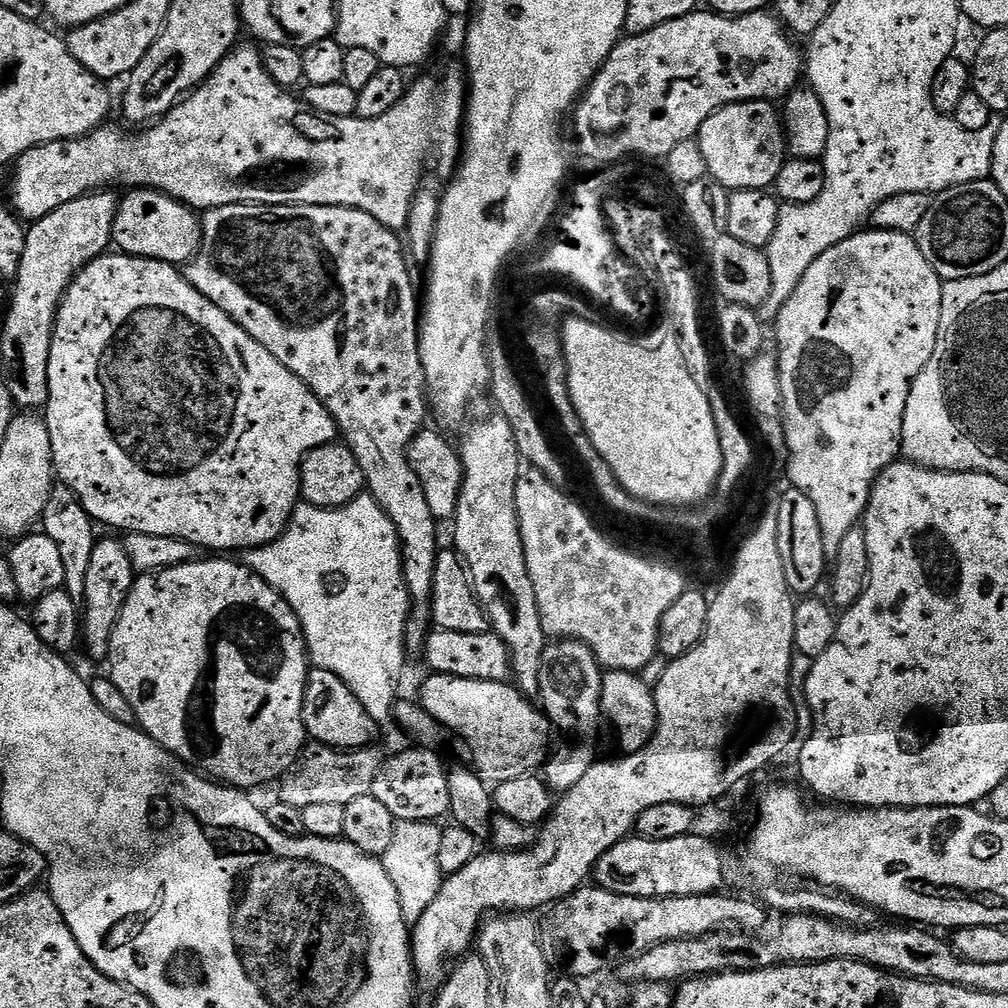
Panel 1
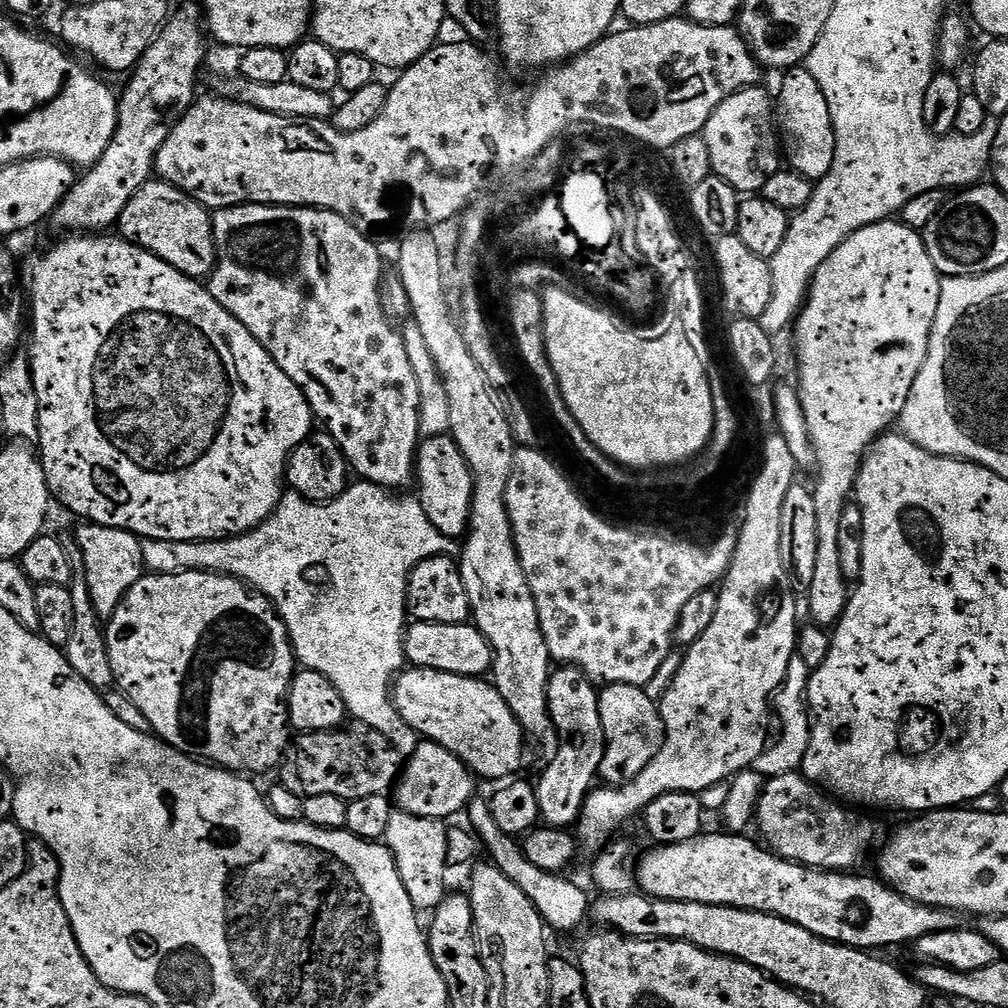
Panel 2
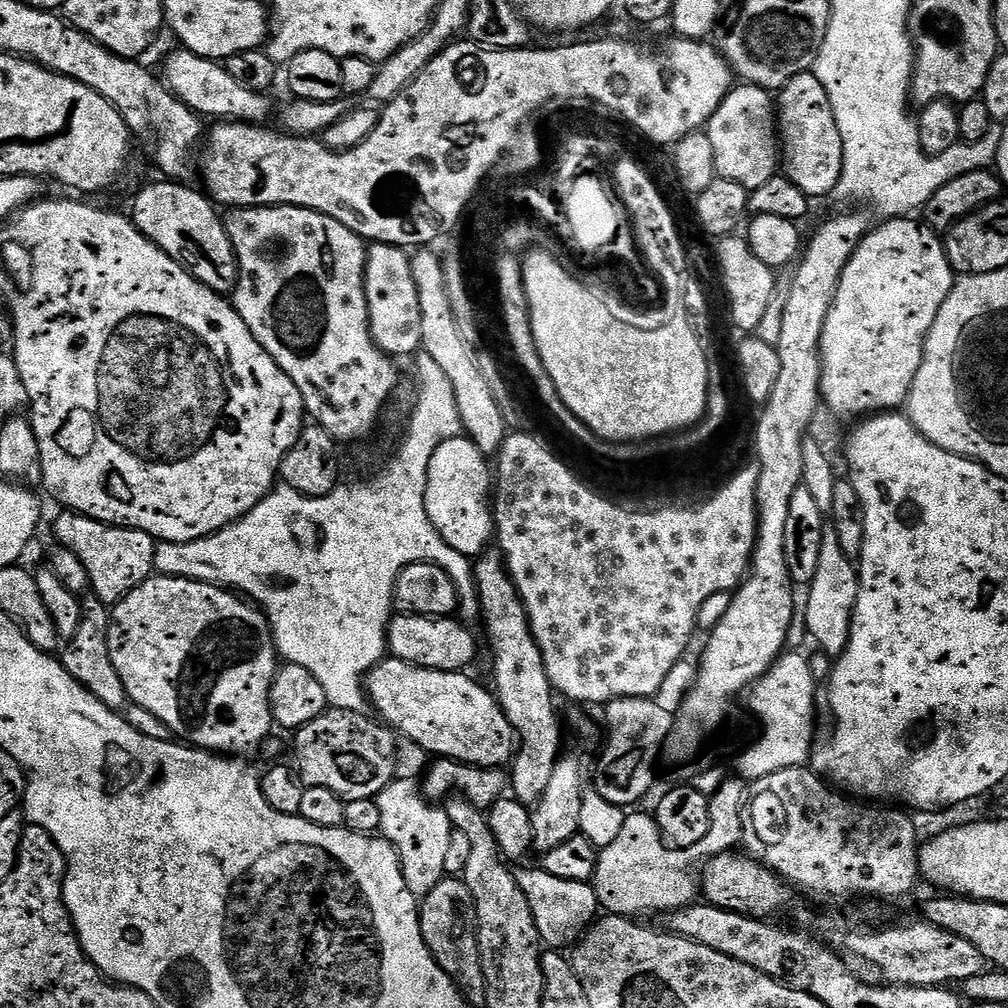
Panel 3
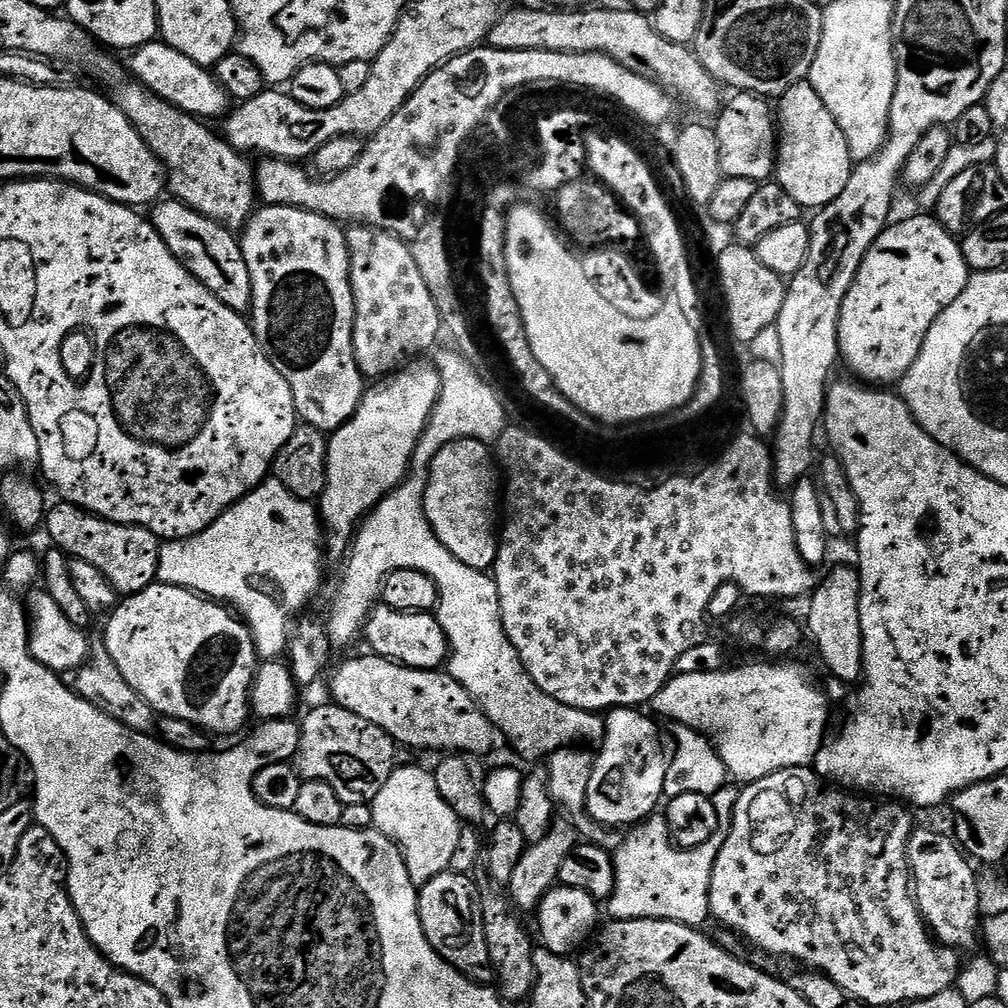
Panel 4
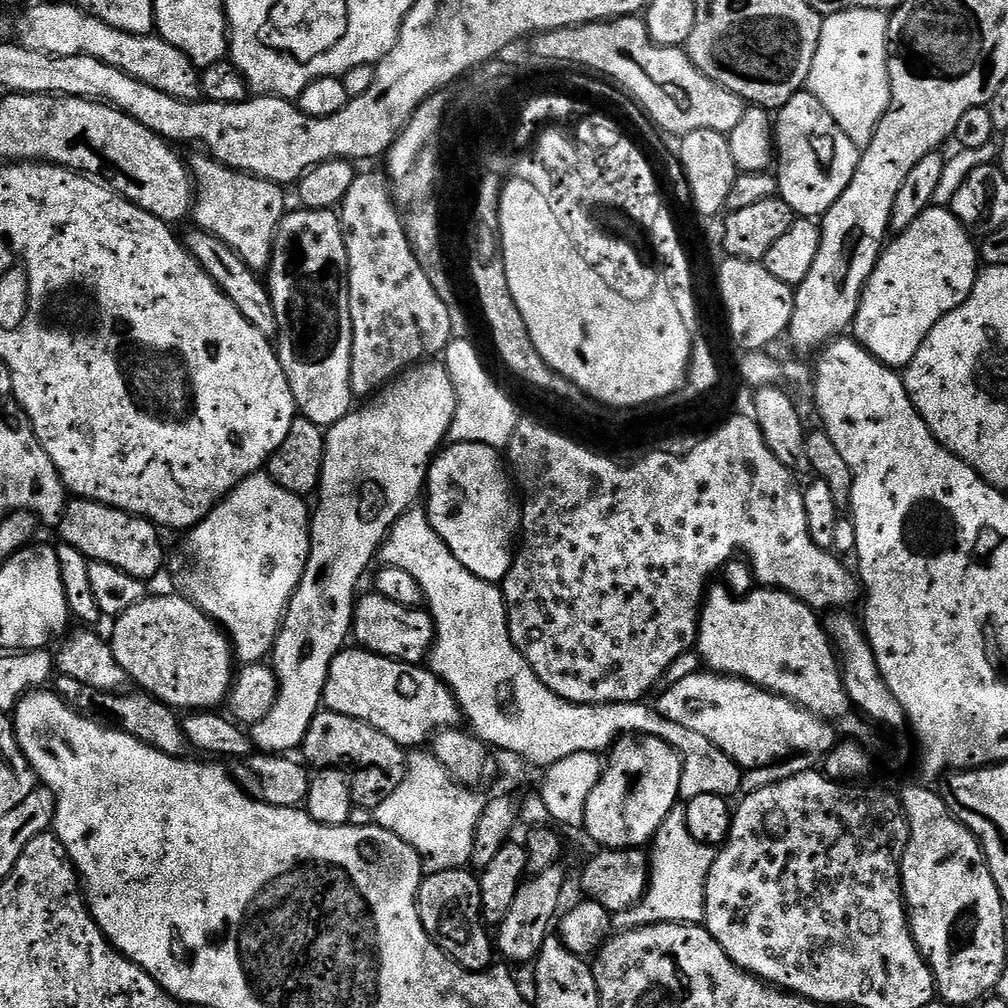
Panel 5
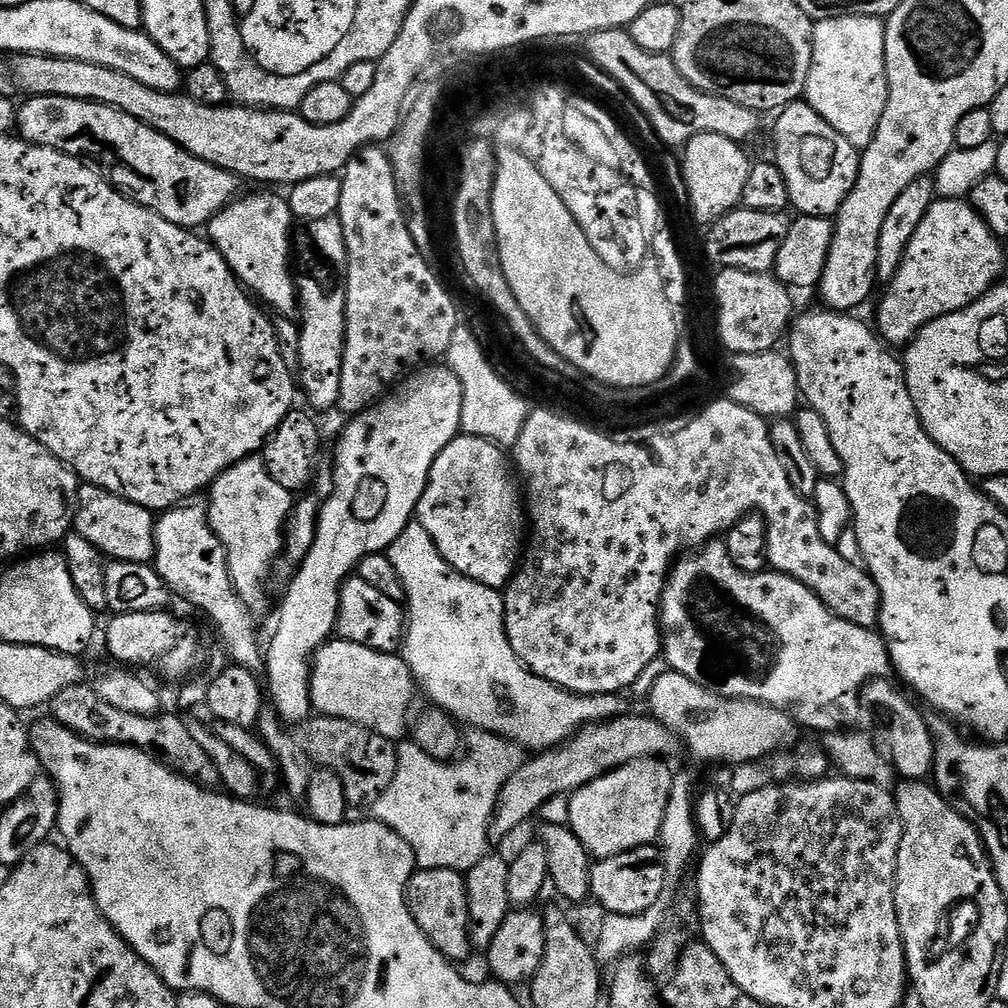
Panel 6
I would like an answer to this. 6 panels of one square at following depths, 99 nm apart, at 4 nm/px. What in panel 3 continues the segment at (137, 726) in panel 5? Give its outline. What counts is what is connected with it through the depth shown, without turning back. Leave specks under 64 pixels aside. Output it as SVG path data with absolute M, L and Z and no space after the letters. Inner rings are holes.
M88 594L81 599L82 623L78 625L78 634L67 641L63 649L62 663L64 669L86 689L102 706L113 710L124 710L130 701L126 686L122 686L122 678L118 678L118 670L114 670L114 662L110 662L110 642L108 631L112 625L112 614L109 605L103 604L98 597ZM68 648L68 649L66 649Z

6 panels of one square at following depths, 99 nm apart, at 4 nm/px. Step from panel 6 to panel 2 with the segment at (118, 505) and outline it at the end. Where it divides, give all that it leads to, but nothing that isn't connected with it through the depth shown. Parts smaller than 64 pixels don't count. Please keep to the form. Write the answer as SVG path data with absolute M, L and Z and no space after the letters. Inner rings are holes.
M84 522L74 533L76 545L84 552L84 577L90 590L90 598L94 602L94 610L98 610L101 621L111 620L114 610L122 602L122 598L146 574L144 555L142 554L141 537L121 528L111 528L91 522Z

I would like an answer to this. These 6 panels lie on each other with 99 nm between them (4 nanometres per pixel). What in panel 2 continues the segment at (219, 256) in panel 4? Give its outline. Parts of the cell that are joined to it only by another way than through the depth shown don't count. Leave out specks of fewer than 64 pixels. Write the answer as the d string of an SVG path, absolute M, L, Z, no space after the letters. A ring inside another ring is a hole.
M159 178L149 180L134 198L130 198L130 202L126 202L118 232L125 240L162 258L162 262L187 276L207 278L216 269L216 243L209 209Z

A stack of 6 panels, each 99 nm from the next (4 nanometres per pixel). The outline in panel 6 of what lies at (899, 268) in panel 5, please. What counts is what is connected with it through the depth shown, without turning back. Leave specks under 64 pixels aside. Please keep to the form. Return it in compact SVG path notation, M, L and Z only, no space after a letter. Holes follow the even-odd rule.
M937 198L930 206L930 210L926 210L926 218L922 218L918 230L914 230L914 238L906 250L902 266L887 285L888 293L880 300L875 327L885 345L907 346L920 333L921 328L930 322L934 322L946 314L954 314L986 295L992 285L1005 275L1004 248L1000 244L1003 243L990 231L984 219L972 209L972 205L967 199Z

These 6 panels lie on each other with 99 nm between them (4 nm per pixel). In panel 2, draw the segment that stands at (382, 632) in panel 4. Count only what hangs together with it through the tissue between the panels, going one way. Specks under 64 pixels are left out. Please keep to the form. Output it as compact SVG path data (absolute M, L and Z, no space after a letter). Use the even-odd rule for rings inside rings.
M471 622L467 624L409 623L404 633L404 655L411 667L442 670L446 674L484 678L492 670L490 642Z

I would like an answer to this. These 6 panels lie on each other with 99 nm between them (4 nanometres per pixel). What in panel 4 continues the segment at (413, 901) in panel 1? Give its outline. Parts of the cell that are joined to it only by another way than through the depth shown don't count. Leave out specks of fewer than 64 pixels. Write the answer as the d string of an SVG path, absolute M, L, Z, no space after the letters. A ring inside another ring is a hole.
M398 766L370 805L373 810L372 828L400 847L413 884L422 886L430 882L430 878L449 871L462 822L454 810L450 810L446 798L442 798L436 777L429 769L427 772L424 768Z

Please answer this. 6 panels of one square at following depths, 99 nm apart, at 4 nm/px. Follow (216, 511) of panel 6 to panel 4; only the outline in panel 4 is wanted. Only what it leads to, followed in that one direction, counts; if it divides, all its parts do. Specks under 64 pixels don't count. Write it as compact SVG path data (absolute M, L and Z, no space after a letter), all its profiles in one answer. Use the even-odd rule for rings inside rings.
M269 478L253 492L246 493L237 504L227 508L214 523L206 526L206 530L185 540L161 543L156 579L161 584L185 588L231 606L252 631L257 657L261 661L279 660L287 653L290 629L301 615L299 612L315 598L320 588L324 560L326 552L322 547L322 521L317 505L311 500L294 498L282 482Z

